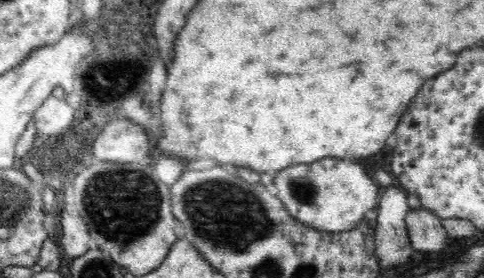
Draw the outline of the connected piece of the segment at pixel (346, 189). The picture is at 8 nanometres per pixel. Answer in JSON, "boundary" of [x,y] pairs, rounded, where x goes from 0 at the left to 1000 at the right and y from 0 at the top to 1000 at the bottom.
{"boundary":[[[688,565],[665,568],[643,590],[605,594],[566,626],[572,712],[585,748],[632,820],[682,838],[729,827],[731,813],[754,802],[754,770],[781,737],[789,676],[754,619],[754,604],[727,579]]]}

